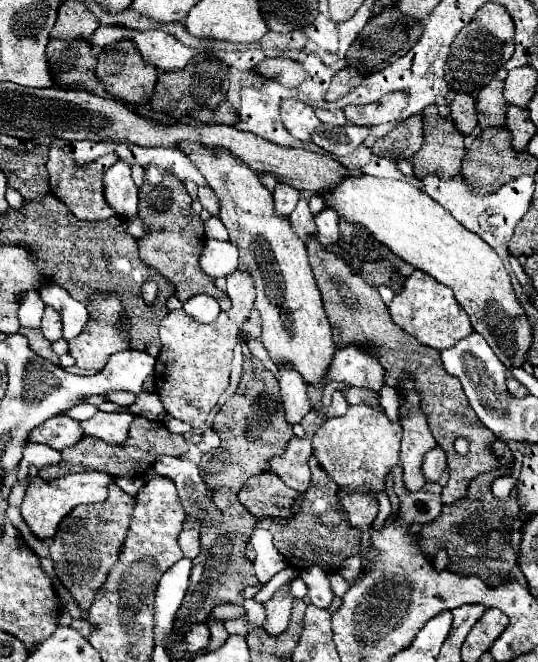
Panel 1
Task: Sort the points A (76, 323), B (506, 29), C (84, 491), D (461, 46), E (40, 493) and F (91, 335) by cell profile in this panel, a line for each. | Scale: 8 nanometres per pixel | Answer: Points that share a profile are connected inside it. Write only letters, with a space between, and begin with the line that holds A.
A
B D
C E
F

